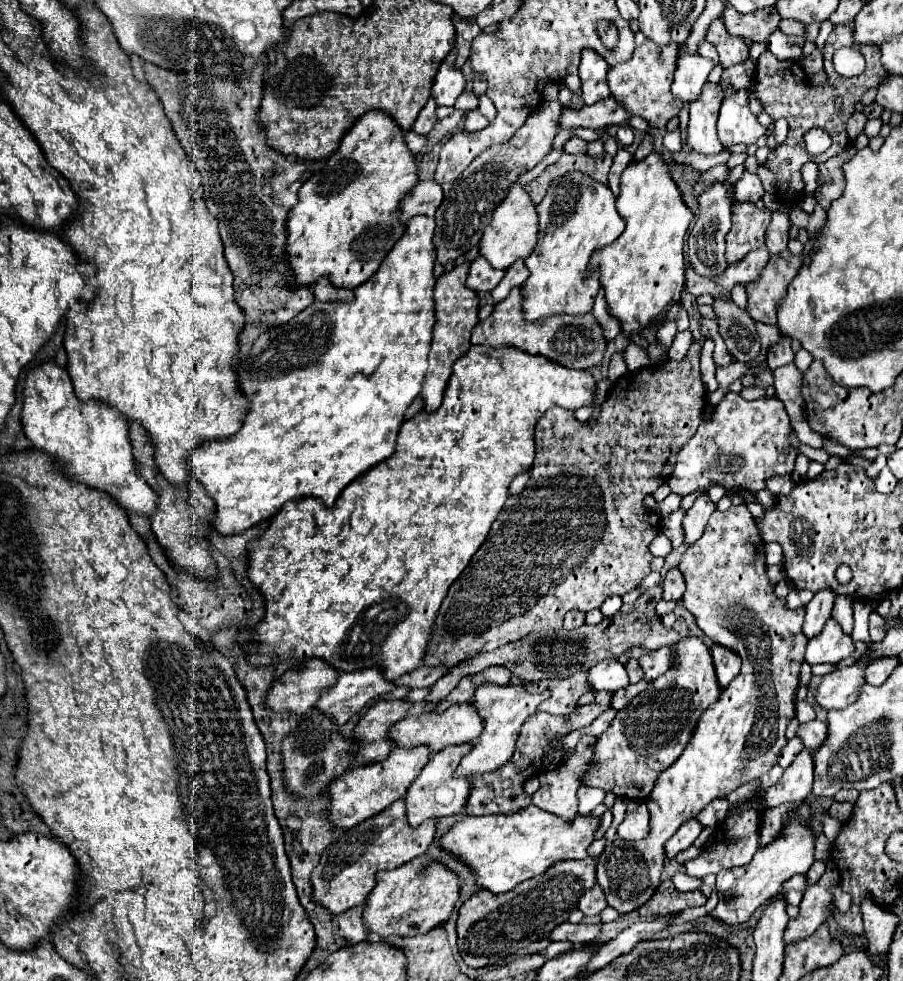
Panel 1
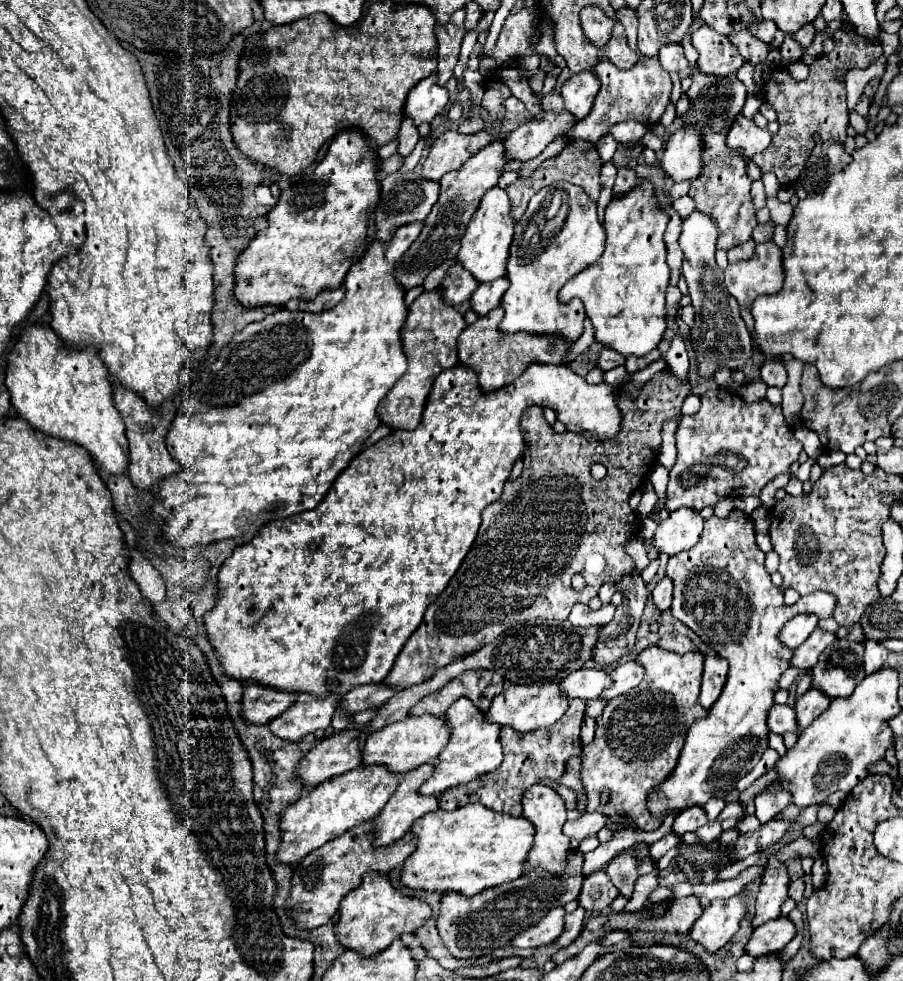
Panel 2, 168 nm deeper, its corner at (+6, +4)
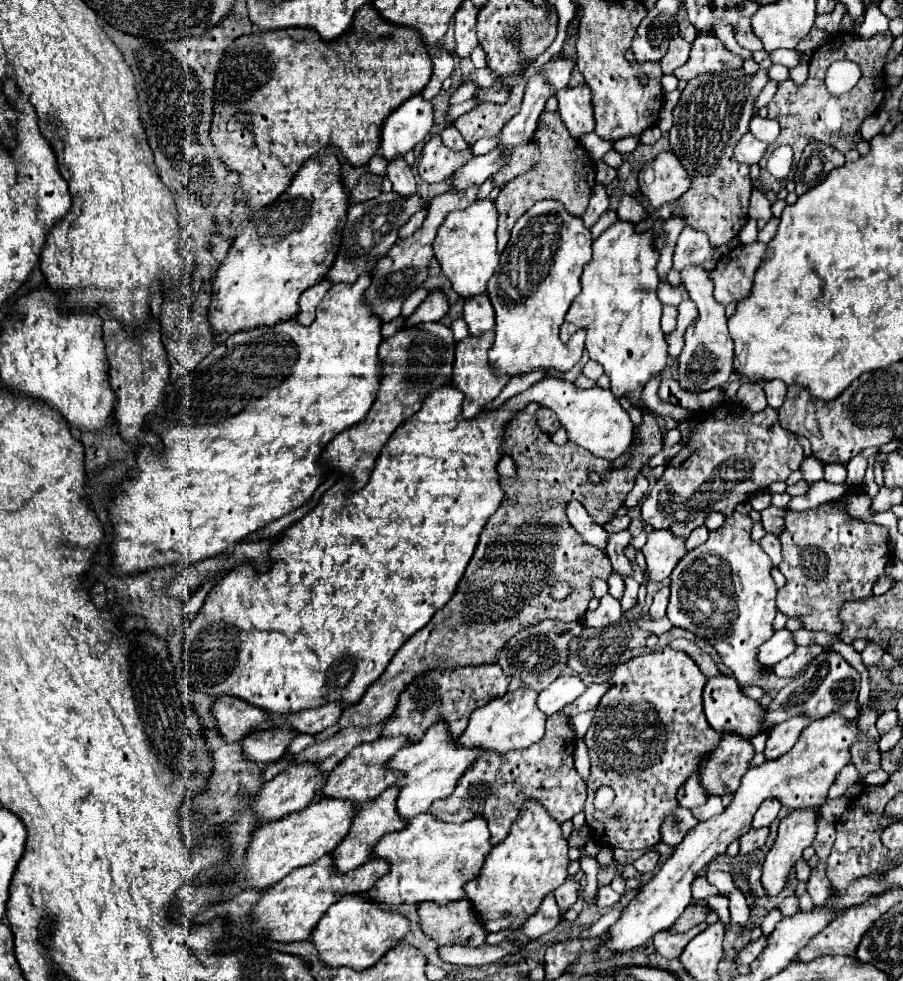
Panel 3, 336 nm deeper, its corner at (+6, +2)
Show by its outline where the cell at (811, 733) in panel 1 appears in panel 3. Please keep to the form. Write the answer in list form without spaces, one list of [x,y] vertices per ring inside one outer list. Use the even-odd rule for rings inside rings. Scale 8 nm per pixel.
[[[720,674],[720,676],[708,678],[706,682],[704,714],[708,718],[708,724],[720,734],[742,734],[744,738],[752,738],[760,734],[760,718],[764,718],[764,708],[756,700],[744,696],[734,678]]]

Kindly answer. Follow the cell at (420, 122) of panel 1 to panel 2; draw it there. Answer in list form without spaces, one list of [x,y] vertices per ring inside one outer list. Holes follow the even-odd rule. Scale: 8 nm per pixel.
[[[406,118],[406,120],[402,122],[400,134],[398,134],[398,142],[400,142],[400,146],[398,146],[398,154],[408,156],[408,154],[414,150],[414,146],[416,146],[418,140],[420,140],[420,134],[418,134],[418,128],[416,128],[414,120]]]

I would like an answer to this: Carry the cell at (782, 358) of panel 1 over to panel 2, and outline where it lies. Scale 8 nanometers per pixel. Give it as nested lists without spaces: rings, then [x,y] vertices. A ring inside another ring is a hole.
[[[778,356],[766,358],[766,362],[760,368],[760,376],[768,386],[784,388],[784,384],[786,384],[786,368]]]

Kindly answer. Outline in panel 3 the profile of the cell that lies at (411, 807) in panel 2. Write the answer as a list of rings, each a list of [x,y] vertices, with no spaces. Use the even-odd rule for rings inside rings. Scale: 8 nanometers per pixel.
[[[390,786],[388,790],[384,790],[378,798],[374,798],[372,802],[366,802],[362,806],[362,810],[354,816],[348,834],[344,836],[344,840],[340,842],[340,846],[336,846],[332,850],[332,860],[334,860],[334,868],[344,874],[350,872],[354,868],[358,868],[360,864],[366,864],[370,858],[370,850],[372,846],[386,834],[390,832],[398,832],[406,826],[406,822],[400,822],[400,818],[396,818],[396,786]]]

